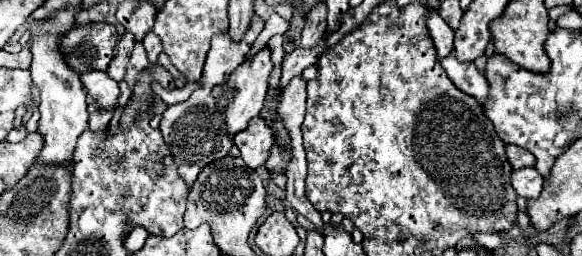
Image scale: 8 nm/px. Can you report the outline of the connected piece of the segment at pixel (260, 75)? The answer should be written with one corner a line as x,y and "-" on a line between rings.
265,47
263,51
259,51
255,55
255,59
249,59
247,65
237,67
237,71
233,71
233,75
231,75
231,81
213,87
213,97
217,101
217,107
225,113
225,125
227,125
227,133
231,137
235,133
243,131
249,125
249,121
253,117
257,117
263,109
263,99
265,99
267,85
269,85
269,73
273,69
269,55
271,55
271,51
269,51
269,47

